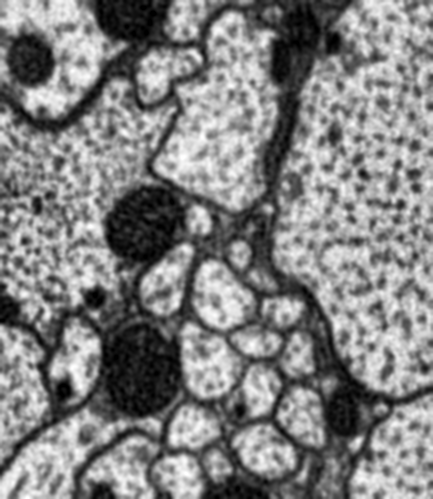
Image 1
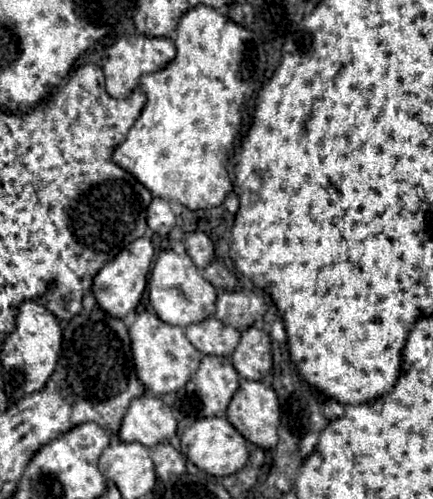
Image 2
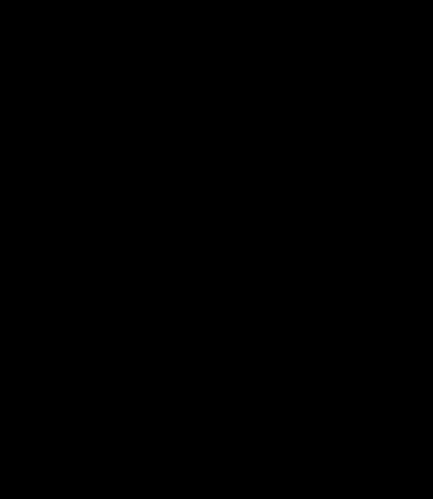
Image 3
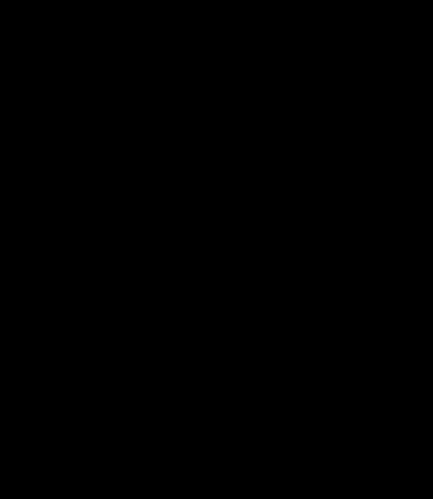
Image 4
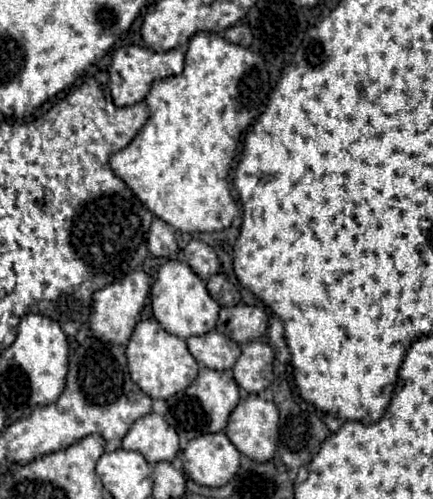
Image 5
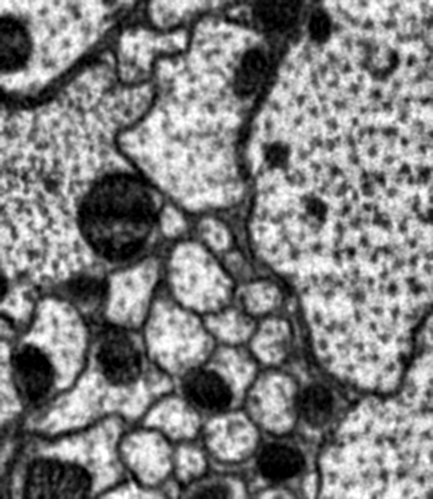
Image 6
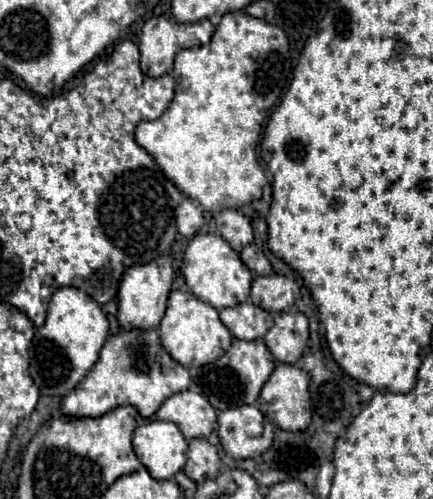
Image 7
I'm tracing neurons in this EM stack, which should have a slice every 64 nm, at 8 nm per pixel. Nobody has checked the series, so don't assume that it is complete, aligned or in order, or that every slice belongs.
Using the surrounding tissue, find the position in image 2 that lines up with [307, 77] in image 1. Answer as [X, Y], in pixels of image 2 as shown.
[276, 77]

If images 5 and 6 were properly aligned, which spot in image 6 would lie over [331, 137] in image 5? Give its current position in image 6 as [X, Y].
[339, 109]

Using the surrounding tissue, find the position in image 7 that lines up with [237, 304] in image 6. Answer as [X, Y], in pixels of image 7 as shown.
[254, 299]

